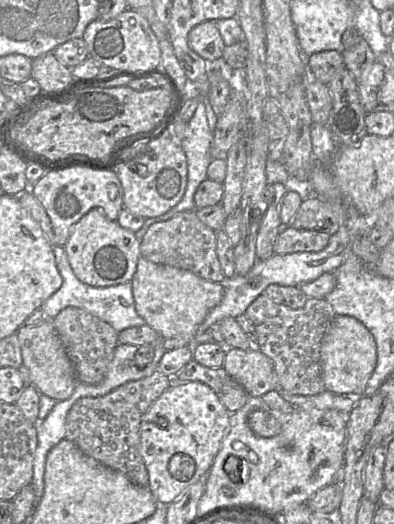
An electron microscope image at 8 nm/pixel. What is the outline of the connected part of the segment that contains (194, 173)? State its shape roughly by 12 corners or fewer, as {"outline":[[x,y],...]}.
{"outline":[[202,101],[187,124],[181,147],[187,185],[164,214],[145,218],[140,242],[150,225],[196,210],[194,194],[207,178],[213,131]]}

